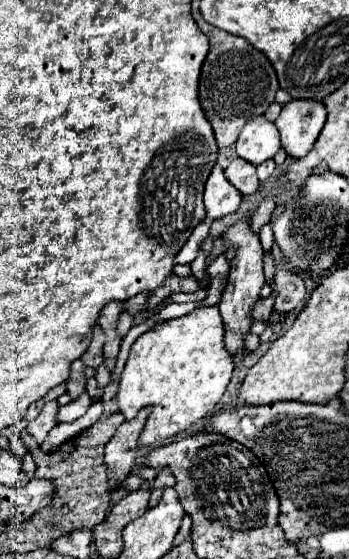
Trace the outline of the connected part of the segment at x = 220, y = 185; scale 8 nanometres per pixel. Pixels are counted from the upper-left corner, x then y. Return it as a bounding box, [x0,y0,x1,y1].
[204,164,242,220]

